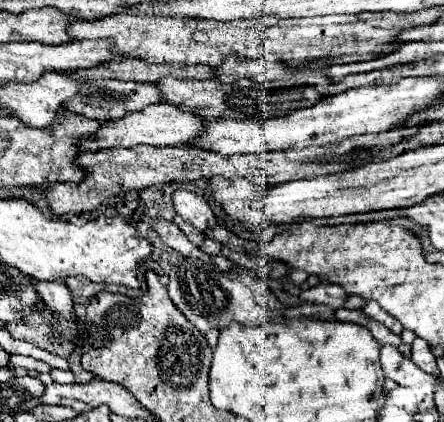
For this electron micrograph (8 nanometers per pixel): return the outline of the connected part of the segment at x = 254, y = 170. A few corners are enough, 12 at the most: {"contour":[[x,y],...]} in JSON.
{"contour":[[200,147],[82,153],[82,183],[54,183],[56,215],[152,185],[260,179],[260,155]]}

